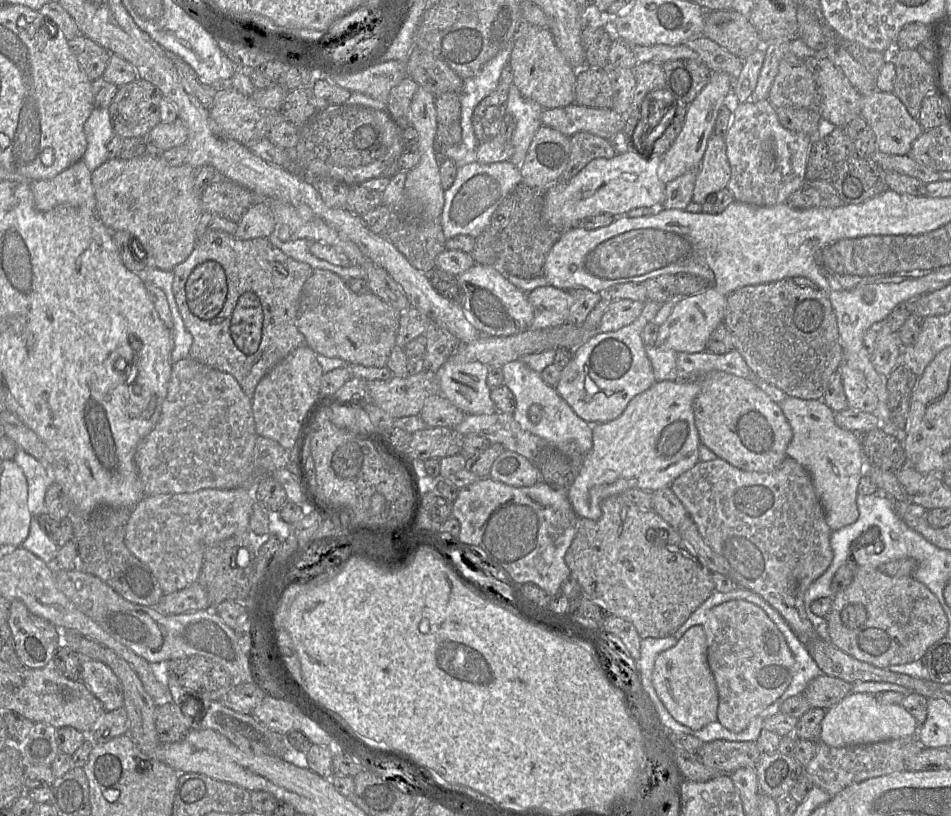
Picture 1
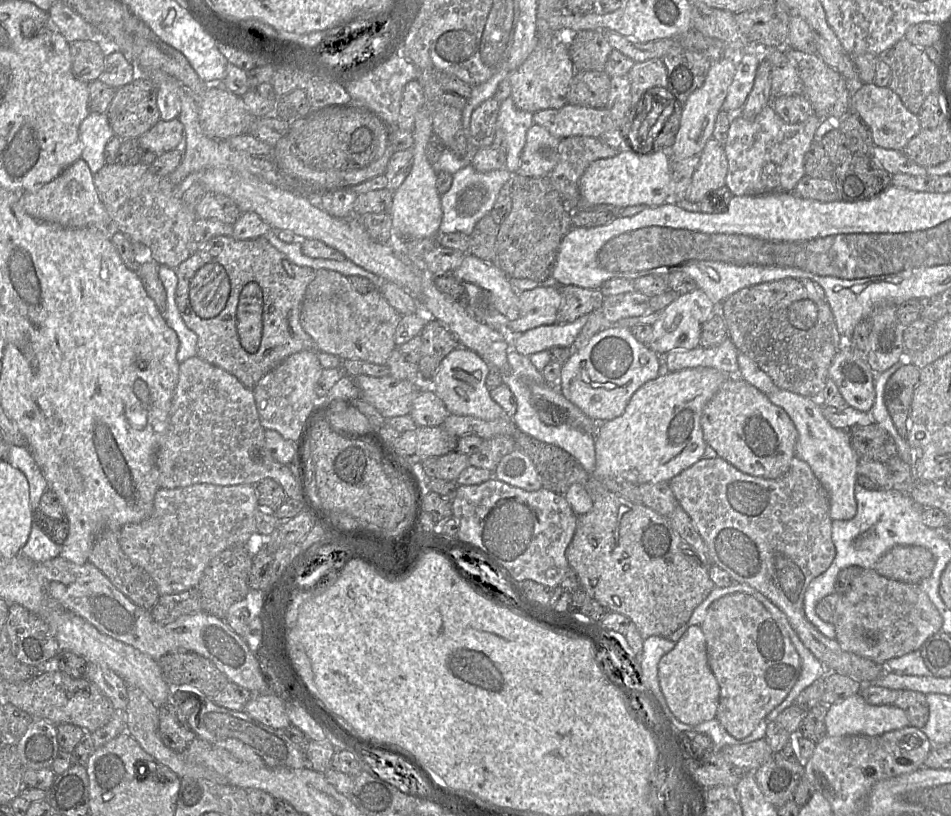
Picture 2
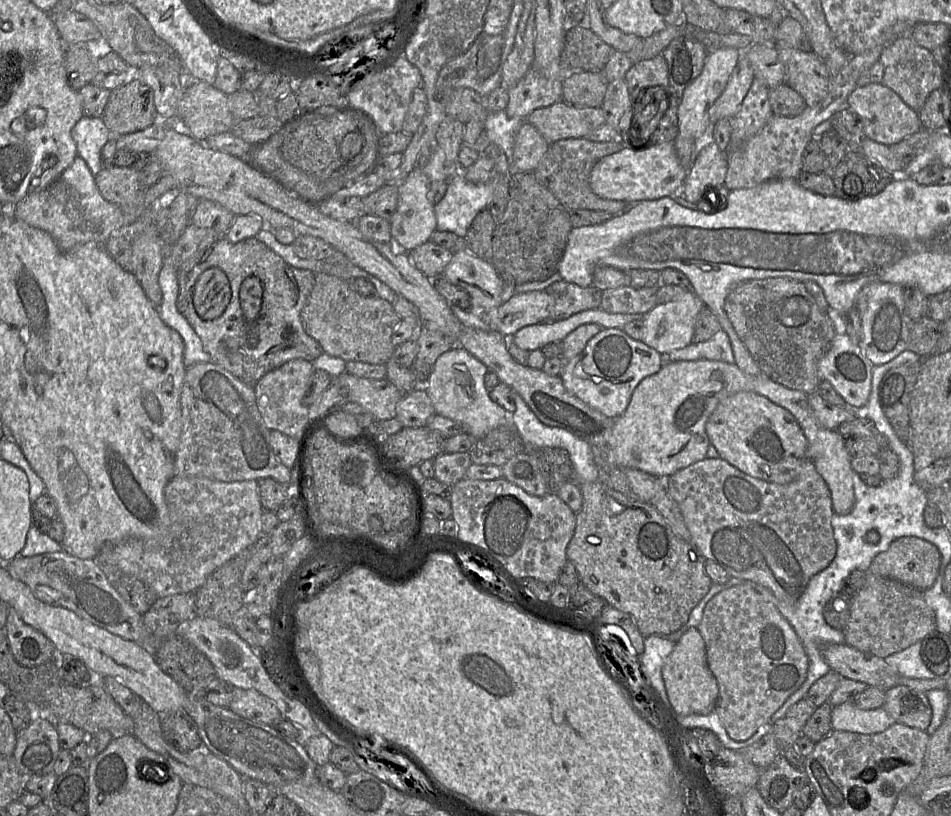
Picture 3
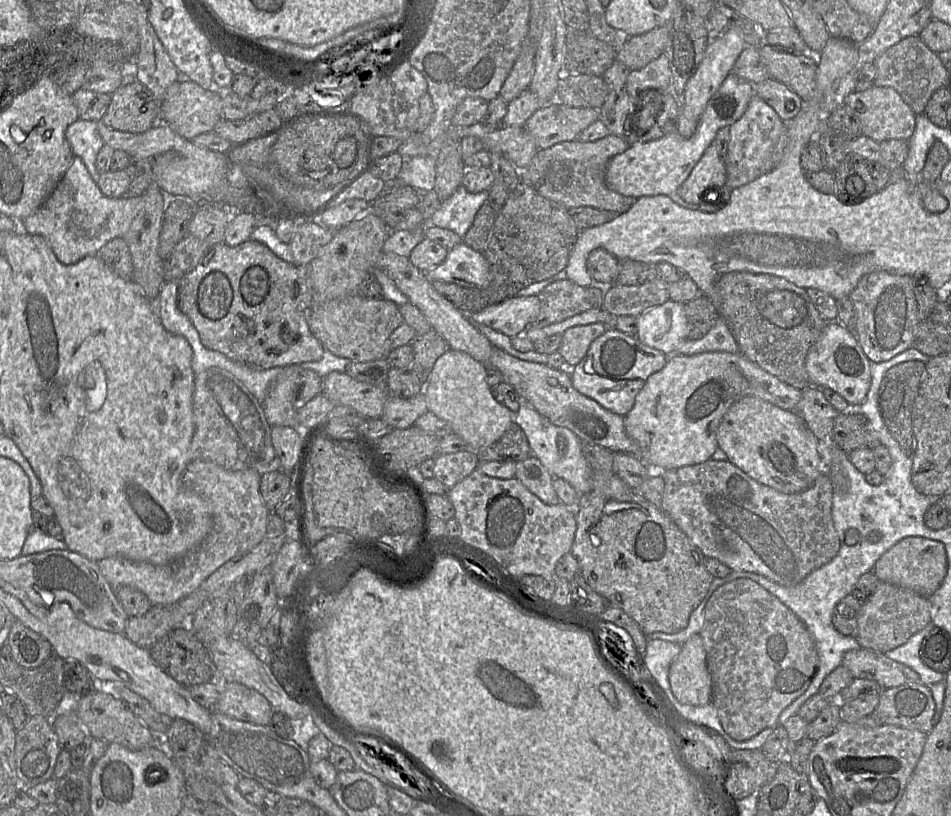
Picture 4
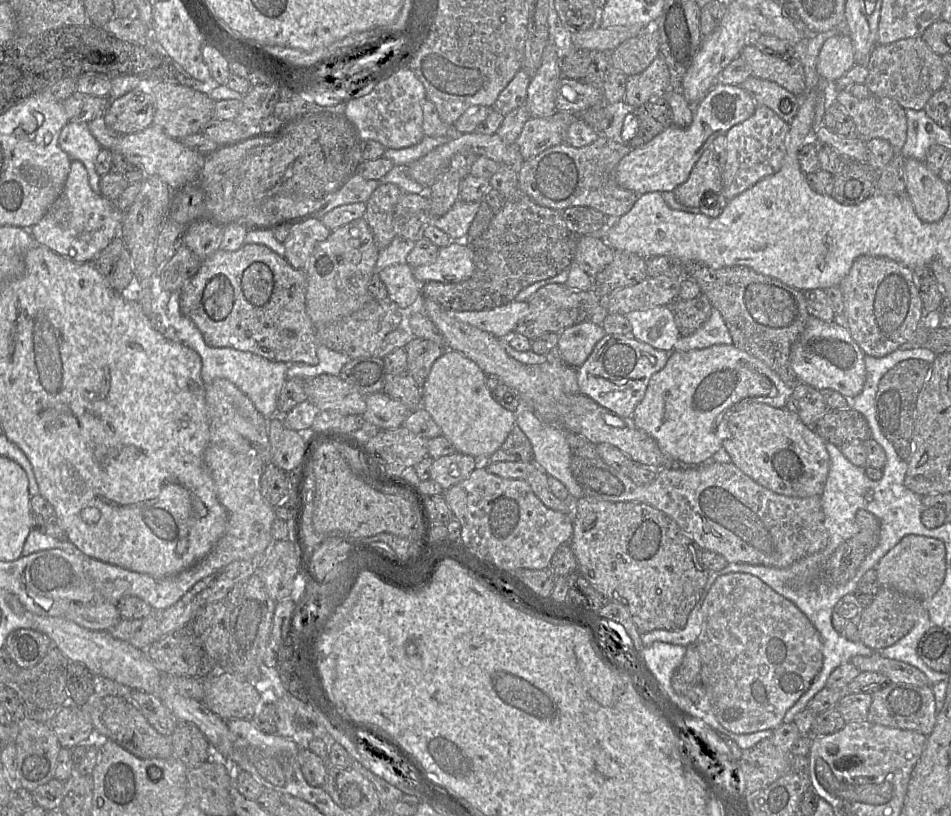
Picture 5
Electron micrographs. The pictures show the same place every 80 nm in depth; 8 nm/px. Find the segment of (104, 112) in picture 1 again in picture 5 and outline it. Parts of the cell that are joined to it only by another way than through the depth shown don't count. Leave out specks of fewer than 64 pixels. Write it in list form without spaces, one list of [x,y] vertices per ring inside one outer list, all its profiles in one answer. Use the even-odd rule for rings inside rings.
[[[68,122],[60,132],[58,143],[71,160],[78,160],[85,166],[91,189],[101,194],[101,176],[95,170],[95,161],[103,148],[91,134],[88,123]]]

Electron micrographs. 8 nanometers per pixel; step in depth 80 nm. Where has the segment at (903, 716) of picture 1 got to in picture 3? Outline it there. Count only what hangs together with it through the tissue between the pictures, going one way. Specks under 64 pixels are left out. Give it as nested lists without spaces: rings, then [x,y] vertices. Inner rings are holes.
[[[854,701],[836,705],[831,712],[833,730],[876,734],[885,731],[896,723],[882,708],[862,710],[855,706]]]

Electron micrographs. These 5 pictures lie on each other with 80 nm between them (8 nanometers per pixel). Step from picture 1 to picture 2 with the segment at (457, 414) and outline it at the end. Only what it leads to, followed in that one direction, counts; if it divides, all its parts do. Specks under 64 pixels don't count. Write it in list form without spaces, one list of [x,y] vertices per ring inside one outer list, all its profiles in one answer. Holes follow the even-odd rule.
[[[422,386],[415,398],[410,411],[410,417],[416,426],[441,426],[450,415],[442,400],[429,386]]]

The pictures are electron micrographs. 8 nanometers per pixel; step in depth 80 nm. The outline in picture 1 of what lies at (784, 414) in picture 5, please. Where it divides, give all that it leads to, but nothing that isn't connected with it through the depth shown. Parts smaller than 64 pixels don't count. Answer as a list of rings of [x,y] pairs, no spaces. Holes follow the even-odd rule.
[[[713,371],[695,381],[699,392],[693,400],[692,409],[700,444],[714,452],[717,458],[744,471],[769,472],[777,468],[786,458],[786,448],[792,439],[792,429],[778,403],[771,400],[750,378]]]

